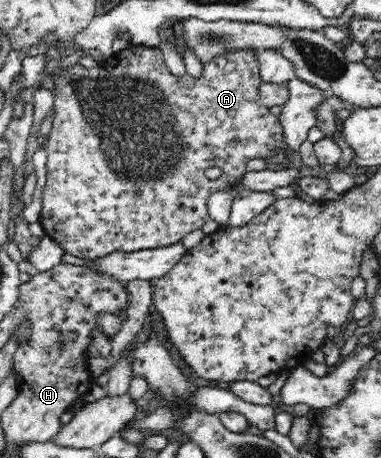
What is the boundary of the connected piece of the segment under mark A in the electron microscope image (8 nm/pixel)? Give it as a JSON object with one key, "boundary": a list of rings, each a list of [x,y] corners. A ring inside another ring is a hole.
{"boundary":[[[130,45],[124,51],[124,69],[122,71],[110,69],[110,79],[107,82],[99,77],[98,68],[87,70],[81,65],[74,65],[71,68],[59,69],[60,75],[51,91],[54,95],[54,120],[46,142],[47,179],[46,186],[43,188],[42,209],[38,221],[45,235],[61,245],[65,253],[80,259],[95,260],[116,251],[132,253],[136,250],[156,249],[178,243],[188,233],[201,229],[202,225],[209,220],[207,201],[213,193],[228,191],[242,183],[242,177],[247,173],[249,159],[271,157],[276,151],[286,153],[287,145],[282,124],[278,117],[270,113],[270,108],[259,99],[259,87],[263,80],[260,76],[257,52],[246,49],[229,50],[212,62],[202,65],[203,73],[200,78],[194,78],[188,74],[177,78],[168,71],[159,48]],[[210,167],[219,167],[222,170],[222,176],[215,181],[208,179],[205,170]]]}

